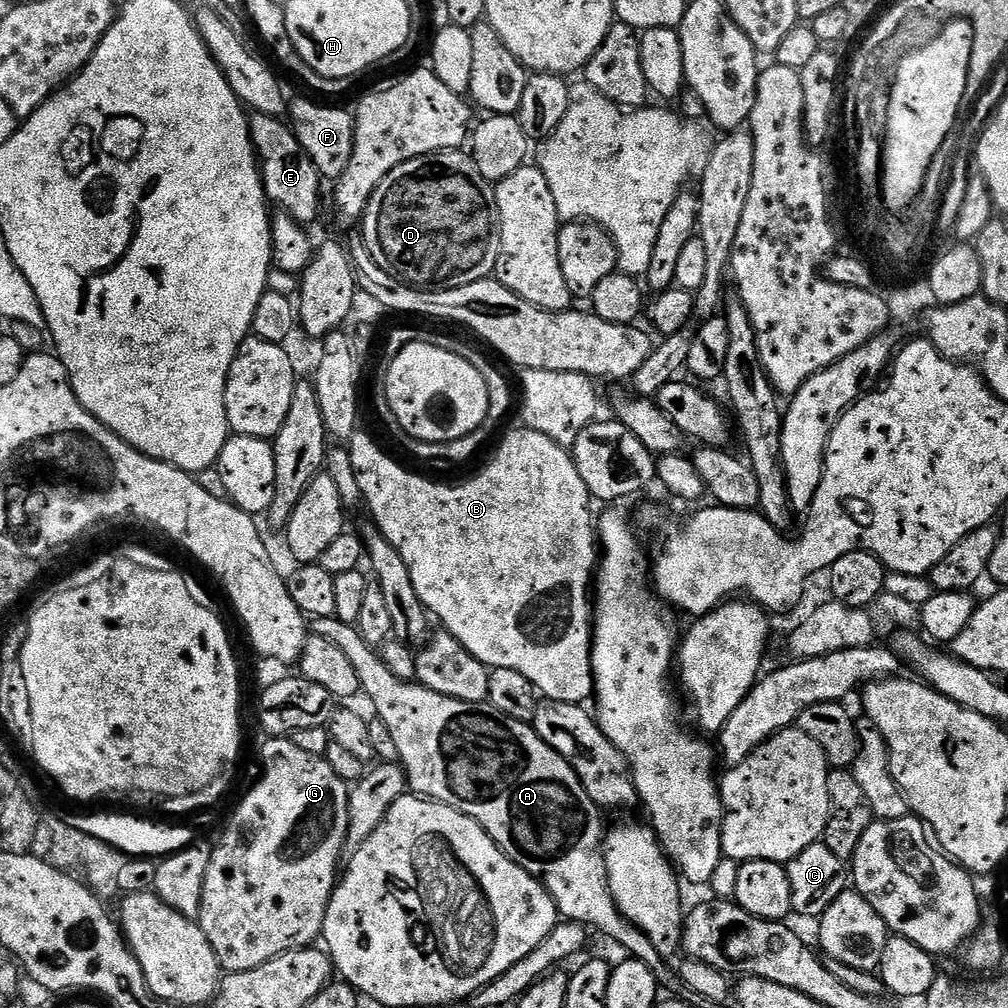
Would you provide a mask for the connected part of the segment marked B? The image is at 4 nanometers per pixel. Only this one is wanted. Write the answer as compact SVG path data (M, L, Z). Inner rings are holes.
M517 426L513 432L505 434L504 441L497 446L496 453L492 456L492 461L473 480L468 480L465 484L452 485L435 484L424 476L415 476L414 473L407 472L398 461L391 460L363 430L353 432L346 447L352 459L354 474L358 478L363 503L368 503L368 508L372 511L371 519L382 535L392 543L394 550L402 554L402 562L406 562L406 570L410 574L410 581L413 582L418 598L433 617L436 615L444 623L441 624L443 631L458 638L458 642L462 642L462 646L466 646L466 650L474 654L474 658L478 658L478 662L482 662L490 670L518 670L518 674L530 678L530 682L543 699L579 705L591 701L594 693L590 581L598 564L598 536L594 531L594 512L592 516L592 508L588 505L588 487L586 482L582 482L582 474L578 474L578 466L574 466L571 451L546 438L546 434L538 434L529 428Z

